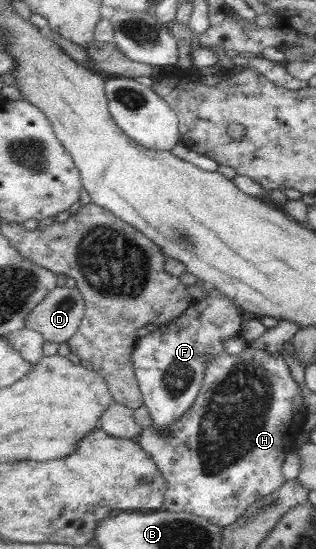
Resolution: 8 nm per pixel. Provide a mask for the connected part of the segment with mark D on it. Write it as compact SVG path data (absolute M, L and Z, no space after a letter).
M59 286L34 309L26 322L29 328L43 333L46 341L65 343L80 330L86 306L78 286Z

